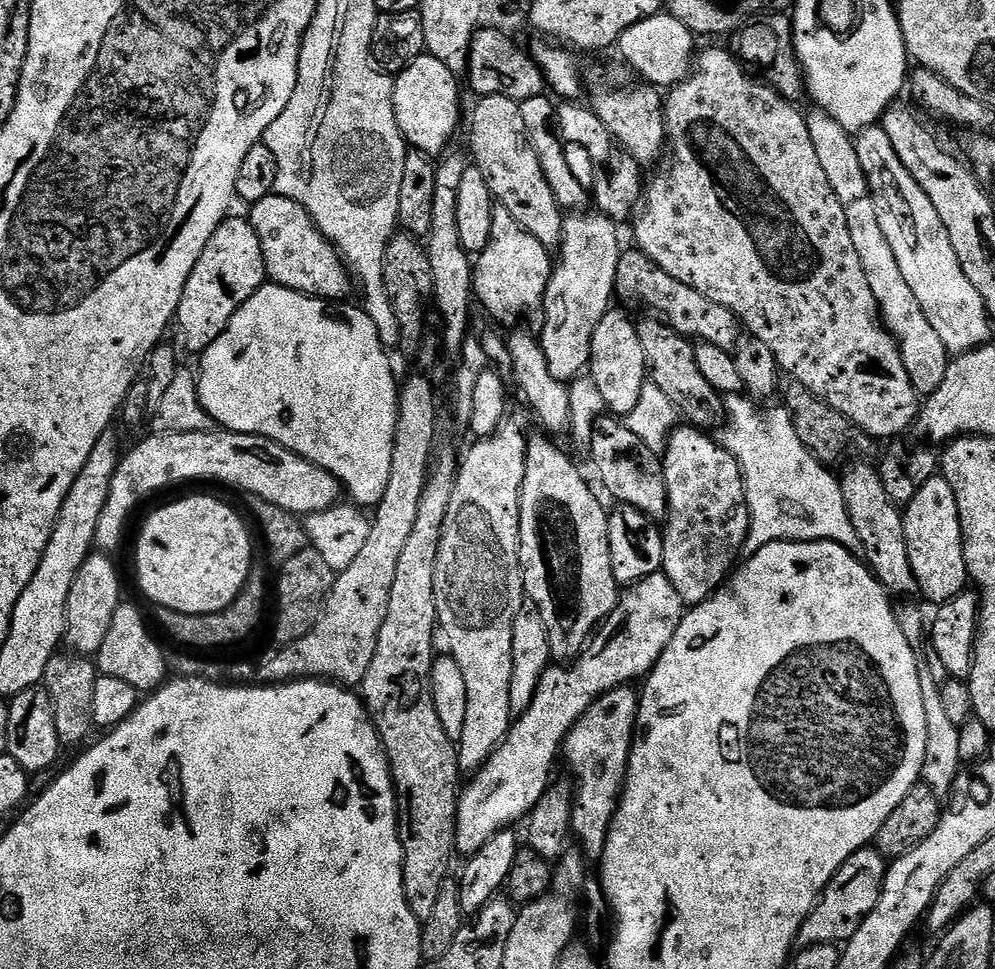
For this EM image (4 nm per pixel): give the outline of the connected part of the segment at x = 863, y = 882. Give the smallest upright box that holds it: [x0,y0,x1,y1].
[799,846,889,948]

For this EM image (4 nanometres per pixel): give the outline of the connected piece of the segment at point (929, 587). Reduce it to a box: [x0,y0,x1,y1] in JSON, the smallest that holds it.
[902,474,970,606]

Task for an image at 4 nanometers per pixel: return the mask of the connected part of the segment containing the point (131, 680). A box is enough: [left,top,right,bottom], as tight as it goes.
[94,602,170,694]

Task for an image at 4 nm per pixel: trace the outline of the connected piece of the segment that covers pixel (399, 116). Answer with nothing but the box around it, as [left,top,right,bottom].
[392,54,460,158]

